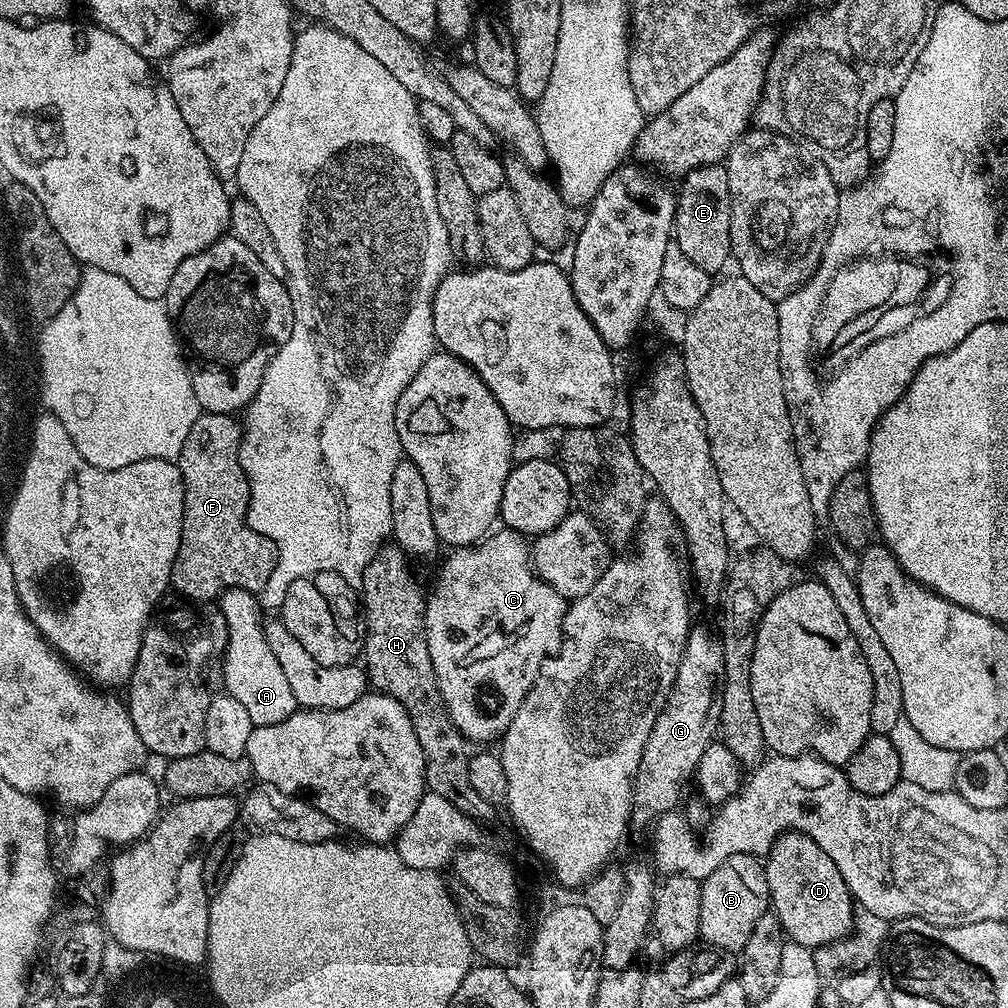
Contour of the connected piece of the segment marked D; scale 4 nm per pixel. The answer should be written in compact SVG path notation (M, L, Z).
M790 831L777 836L768 851L764 873L768 879L771 907L789 941L815 950L835 944L851 933L854 927L852 894L838 866L834 866L830 854L826 854L818 842L801 832Z

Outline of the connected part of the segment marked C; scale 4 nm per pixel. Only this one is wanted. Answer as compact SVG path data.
M501 527L499 531L493 531L487 538L467 548L449 551L449 556L445 558L444 565L441 566L440 573L436 576L436 585L433 586L432 592L430 588L430 595L427 597L424 607L426 646L430 652L430 662L434 668L436 685L440 691L444 709L448 712L448 721L468 742L472 742L472 740L493 740L496 742L503 737L510 722L514 722L514 714L518 714L518 706L522 706L526 694L534 686L534 682L538 678L538 670L544 665L545 660L560 647L564 631L566 600L547 582L537 576L530 559L529 541L521 533L514 532L510 528Z

